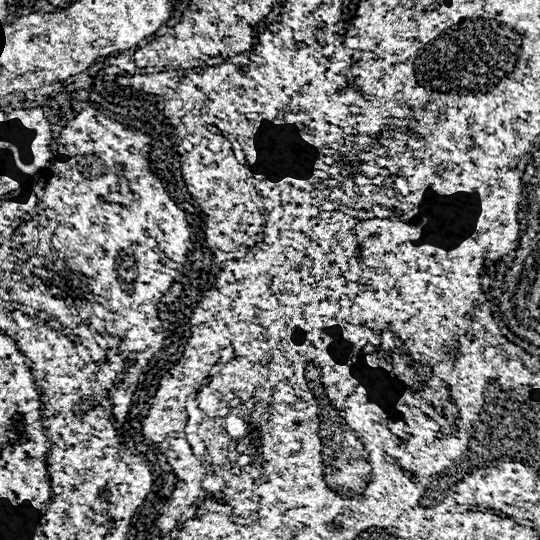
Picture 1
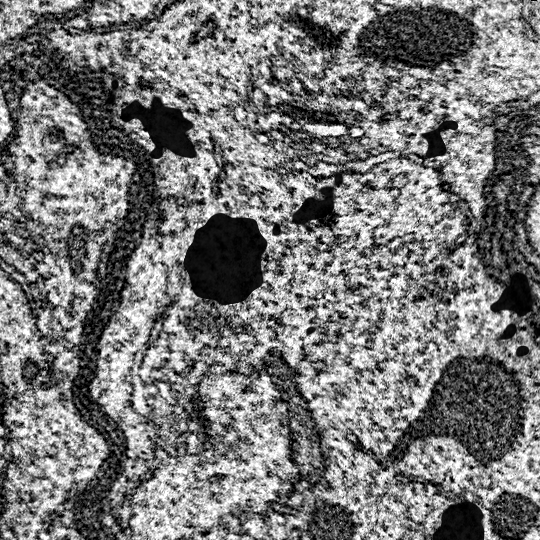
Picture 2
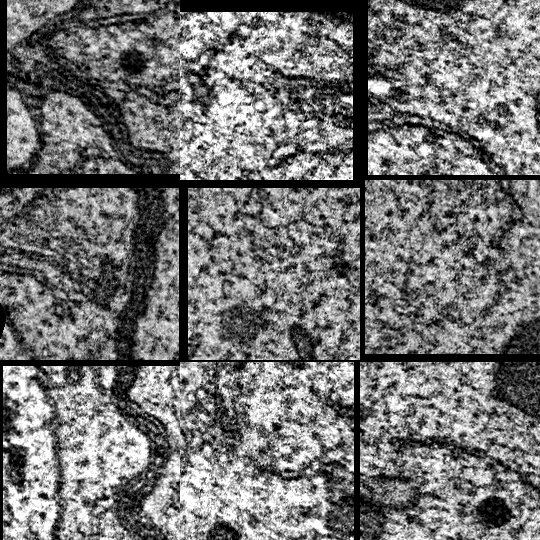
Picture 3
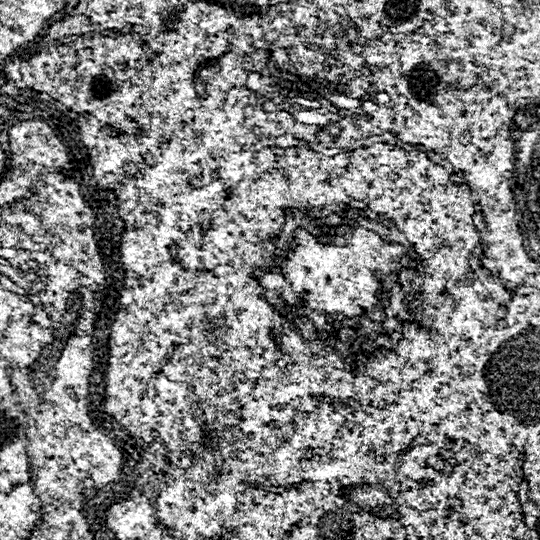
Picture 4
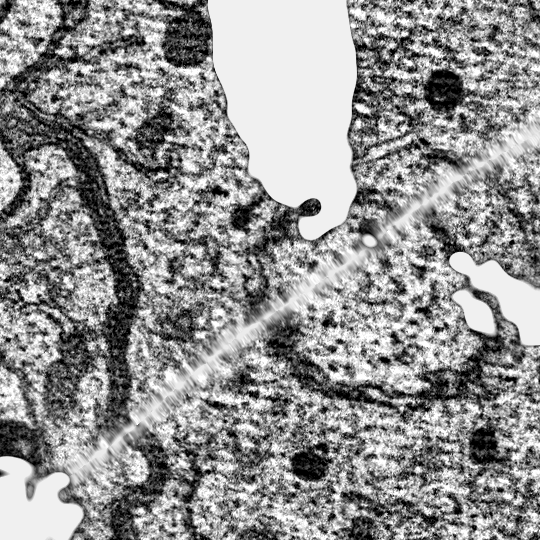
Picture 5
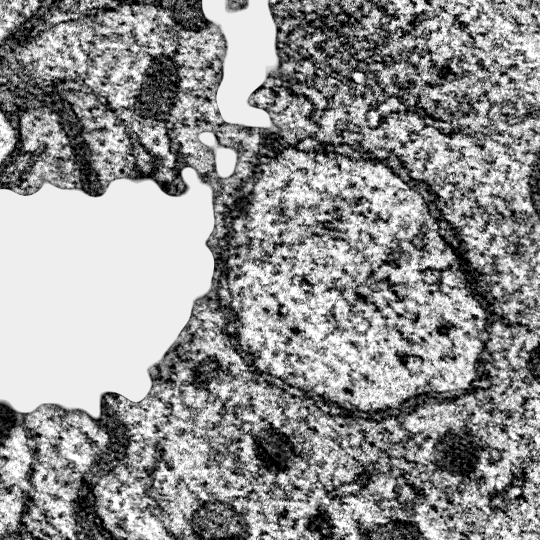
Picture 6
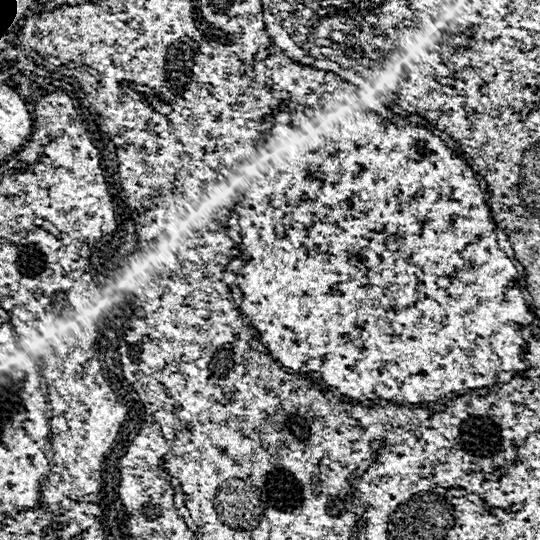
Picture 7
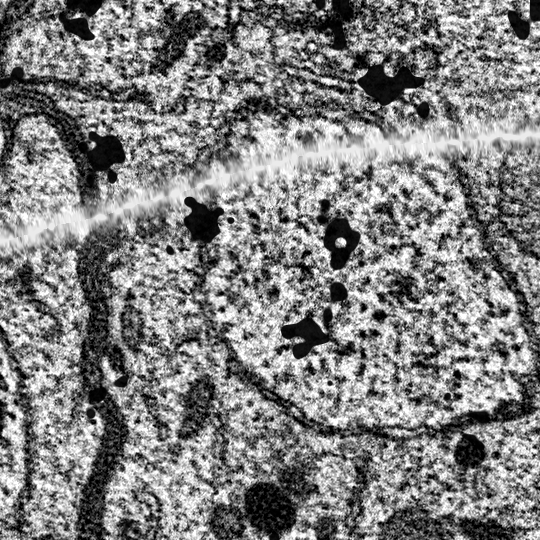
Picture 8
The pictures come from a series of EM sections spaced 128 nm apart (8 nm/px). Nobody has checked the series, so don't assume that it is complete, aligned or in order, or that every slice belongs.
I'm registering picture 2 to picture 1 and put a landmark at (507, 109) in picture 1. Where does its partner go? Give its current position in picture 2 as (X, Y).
(468, 80)

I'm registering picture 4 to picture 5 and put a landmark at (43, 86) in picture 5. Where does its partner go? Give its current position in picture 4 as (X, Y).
(27, 65)

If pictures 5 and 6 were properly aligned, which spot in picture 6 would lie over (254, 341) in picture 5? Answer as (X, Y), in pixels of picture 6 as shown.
(228, 325)

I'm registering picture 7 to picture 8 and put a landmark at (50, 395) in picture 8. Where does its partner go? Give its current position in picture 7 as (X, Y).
(65, 372)

